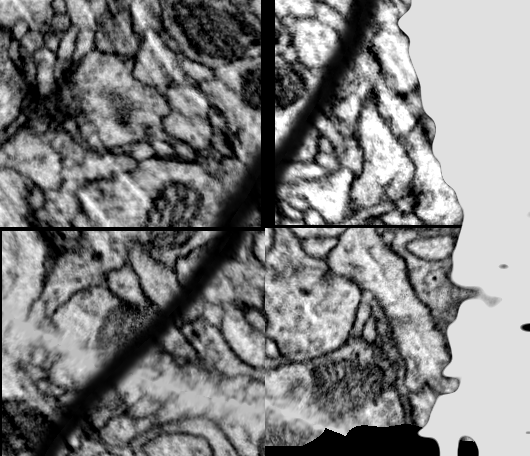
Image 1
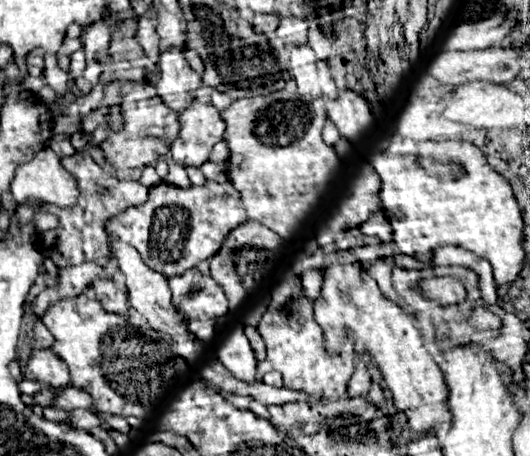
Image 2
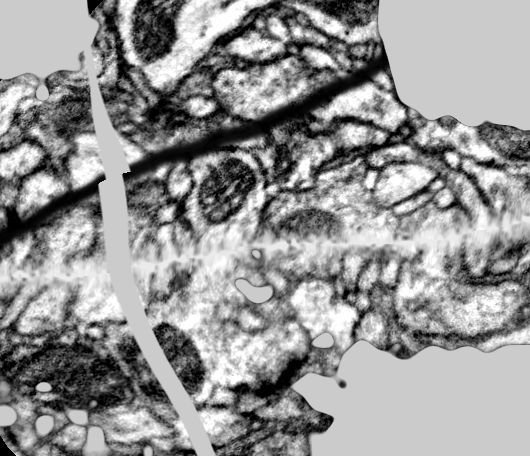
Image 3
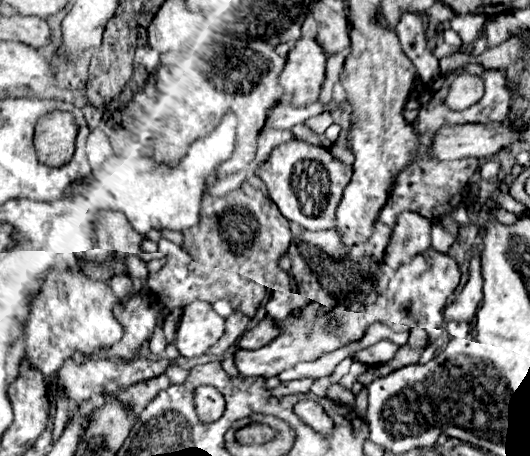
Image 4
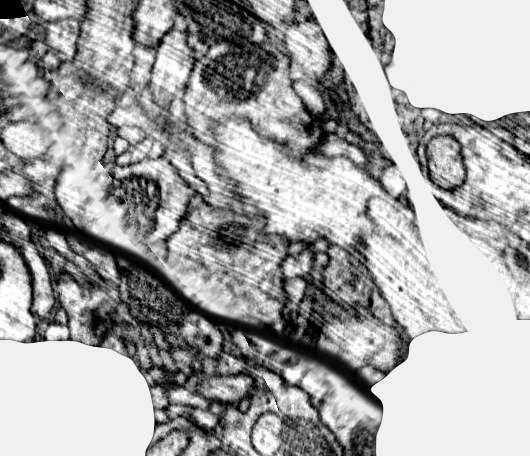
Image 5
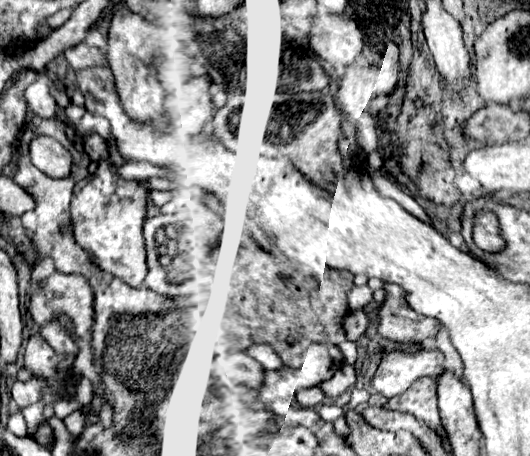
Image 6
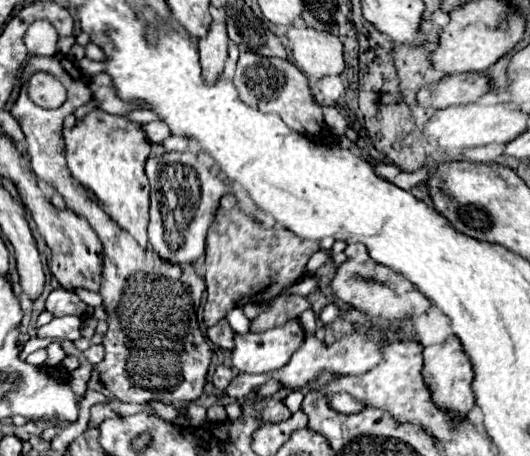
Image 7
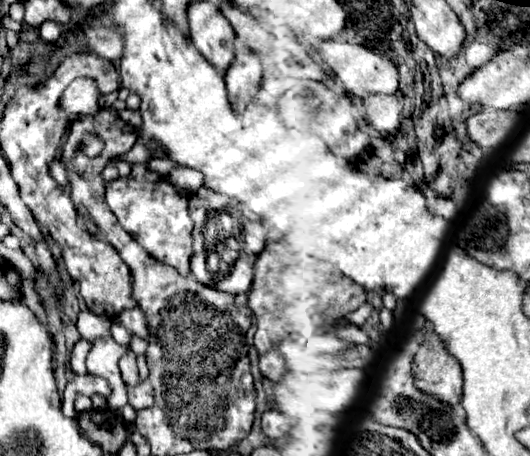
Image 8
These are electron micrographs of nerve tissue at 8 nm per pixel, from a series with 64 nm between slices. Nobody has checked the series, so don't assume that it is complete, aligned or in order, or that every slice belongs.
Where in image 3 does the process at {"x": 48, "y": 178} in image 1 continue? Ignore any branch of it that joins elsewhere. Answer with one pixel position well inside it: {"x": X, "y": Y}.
{"x": 93, "y": 165}

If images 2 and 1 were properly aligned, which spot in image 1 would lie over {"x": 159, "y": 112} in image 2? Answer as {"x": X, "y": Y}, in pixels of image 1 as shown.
{"x": 139, "y": 85}

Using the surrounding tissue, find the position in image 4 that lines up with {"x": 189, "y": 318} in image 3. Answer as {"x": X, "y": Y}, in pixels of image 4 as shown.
{"x": 239, "y": 111}

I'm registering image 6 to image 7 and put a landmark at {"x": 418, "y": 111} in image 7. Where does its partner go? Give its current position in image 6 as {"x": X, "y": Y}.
{"x": 449, "y": 146}

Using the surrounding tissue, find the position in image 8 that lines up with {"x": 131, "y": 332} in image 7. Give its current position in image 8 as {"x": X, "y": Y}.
{"x": 172, "y": 362}

